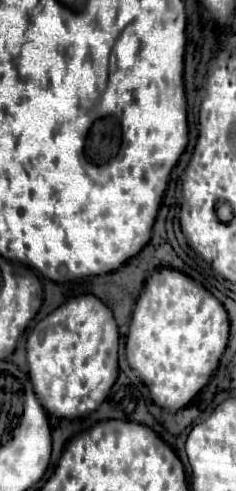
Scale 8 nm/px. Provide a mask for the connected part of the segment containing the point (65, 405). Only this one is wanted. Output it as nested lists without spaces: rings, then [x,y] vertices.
[[[80,295],[66,301],[32,329],[26,343],[26,359],[30,369],[28,373],[36,397],[50,415],[64,419],[78,419],[86,417],[88,413],[96,411],[102,405],[102,401],[106,399],[108,391],[112,389],[118,377],[118,337],[120,337],[118,325],[114,321],[112,311],[94,295]]]

